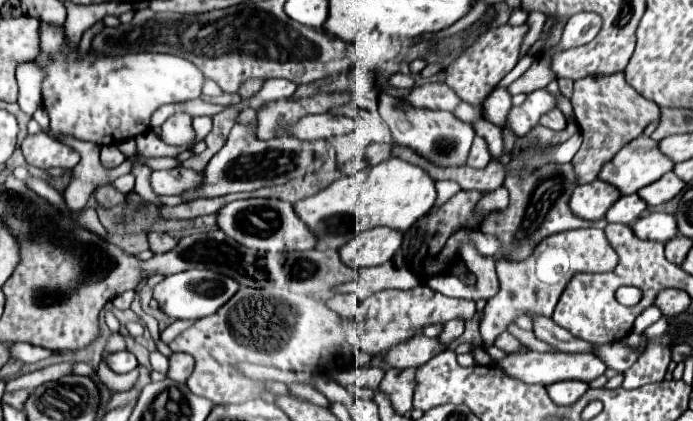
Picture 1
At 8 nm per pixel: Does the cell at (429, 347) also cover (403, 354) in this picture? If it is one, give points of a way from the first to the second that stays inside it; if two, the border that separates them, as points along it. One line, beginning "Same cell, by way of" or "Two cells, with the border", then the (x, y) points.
Same cell, by way of (416, 359)

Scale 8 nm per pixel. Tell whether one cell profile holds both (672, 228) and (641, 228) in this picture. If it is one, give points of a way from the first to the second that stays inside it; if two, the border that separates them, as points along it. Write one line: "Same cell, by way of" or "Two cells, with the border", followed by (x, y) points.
Same cell, by way of (657, 230)

